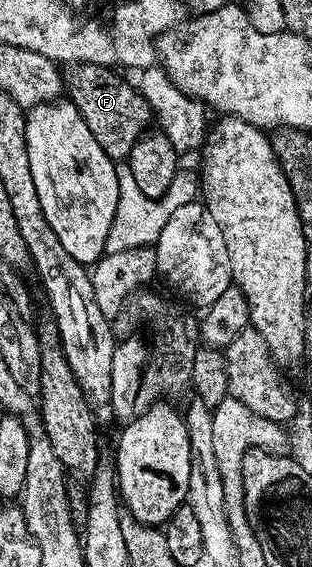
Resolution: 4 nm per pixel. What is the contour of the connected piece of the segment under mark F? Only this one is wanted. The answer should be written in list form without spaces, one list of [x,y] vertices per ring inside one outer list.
[[[78,63],[68,64],[62,70],[66,96],[75,104],[77,111],[81,111],[81,119],[85,119],[89,131],[93,131],[93,139],[101,143],[105,155],[109,155],[112,161],[119,163],[130,155],[132,147],[138,143],[139,138],[148,132],[150,125],[147,124],[151,121],[153,107],[139,94],[138,88],[132,82],[130,85],[129,82],[122,81],[115,73],[118,72],[106,65],[80,65]]]

